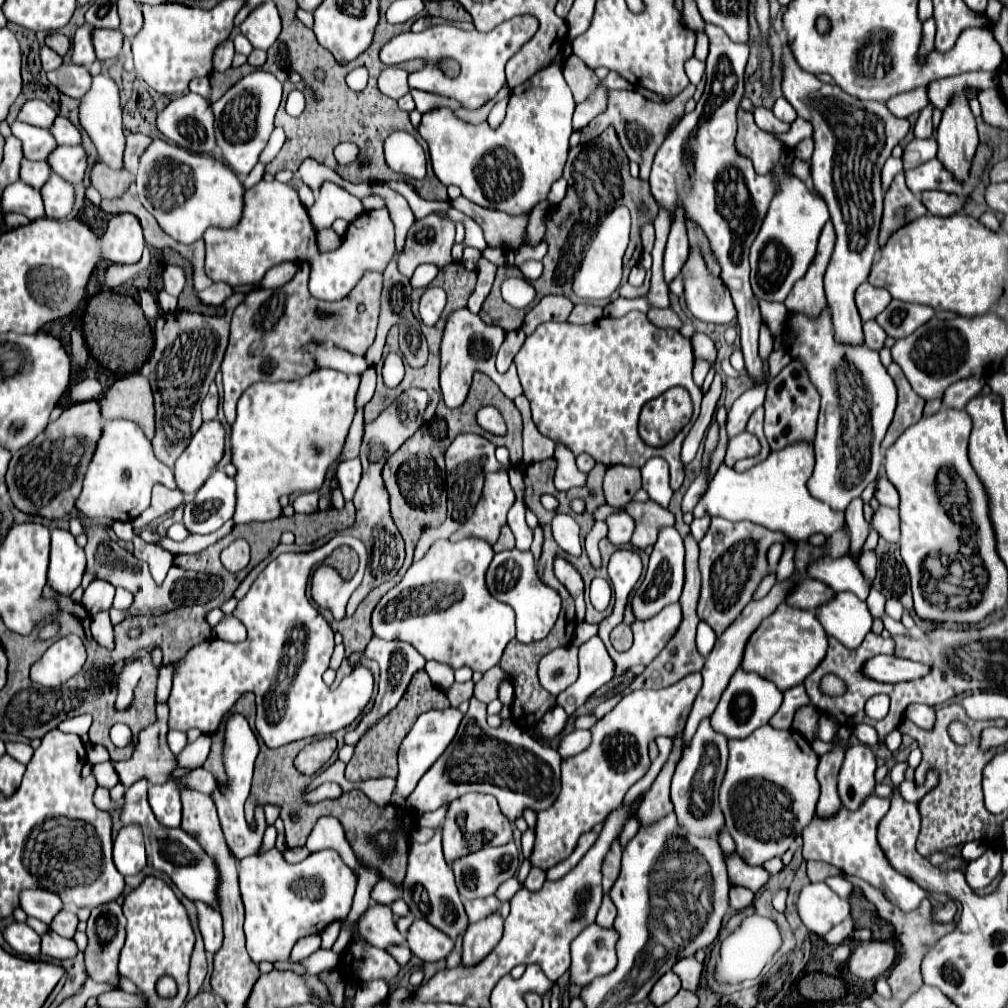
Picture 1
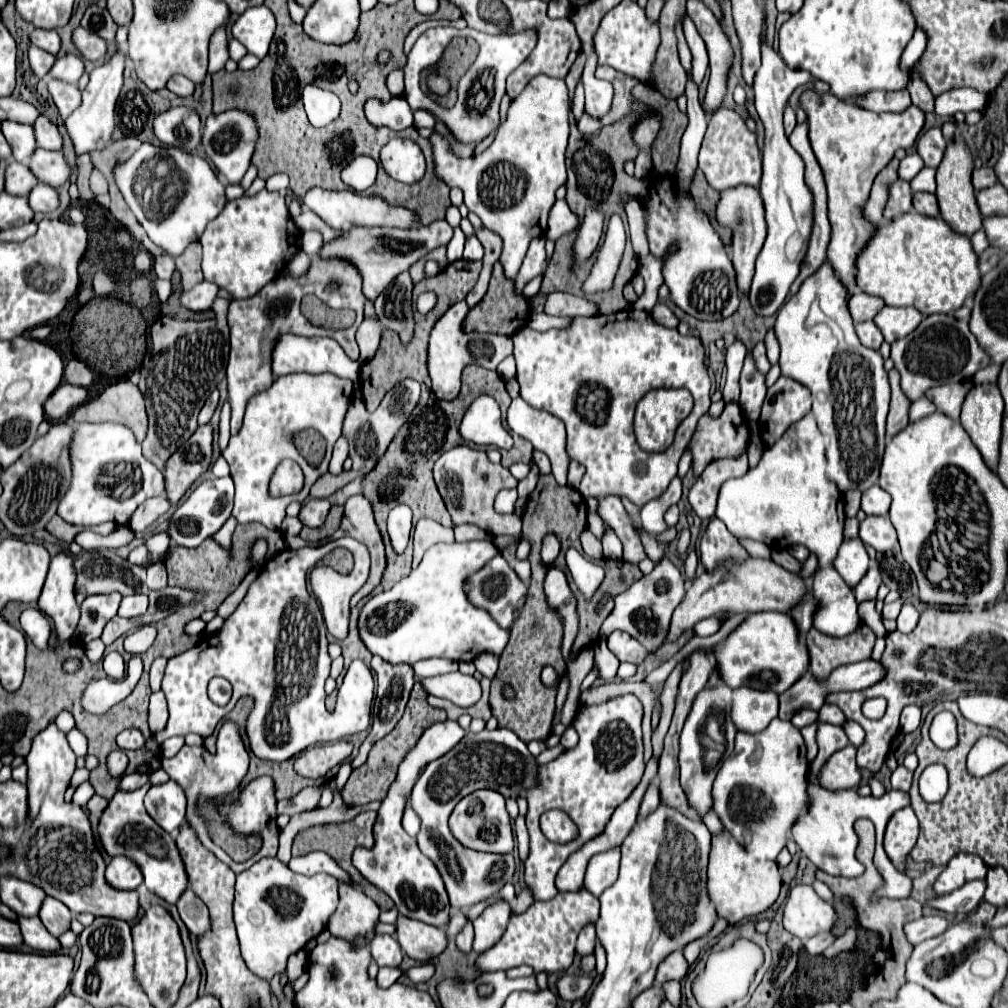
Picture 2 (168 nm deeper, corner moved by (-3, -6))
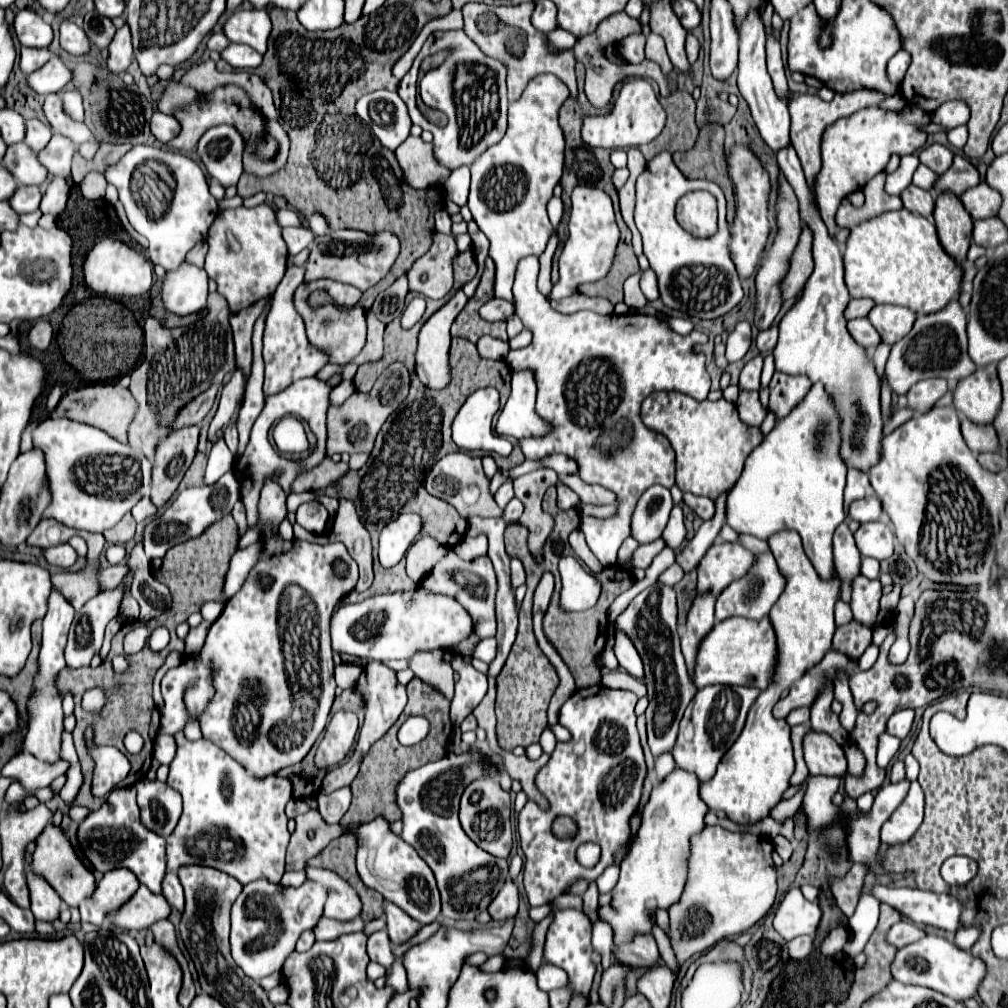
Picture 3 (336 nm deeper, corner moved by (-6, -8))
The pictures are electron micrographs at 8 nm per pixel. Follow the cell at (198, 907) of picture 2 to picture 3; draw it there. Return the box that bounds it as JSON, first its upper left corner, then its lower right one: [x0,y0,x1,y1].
[162,873,184,911]

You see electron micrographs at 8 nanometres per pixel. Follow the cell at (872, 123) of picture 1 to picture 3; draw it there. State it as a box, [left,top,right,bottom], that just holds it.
[814,105,930,235]

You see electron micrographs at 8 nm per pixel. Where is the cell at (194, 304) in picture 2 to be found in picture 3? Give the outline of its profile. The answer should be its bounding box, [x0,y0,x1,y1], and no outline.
[162,261,208,315]

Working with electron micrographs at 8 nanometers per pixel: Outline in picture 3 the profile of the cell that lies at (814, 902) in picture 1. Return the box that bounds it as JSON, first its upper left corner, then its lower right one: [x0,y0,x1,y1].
[774,887,822,941]

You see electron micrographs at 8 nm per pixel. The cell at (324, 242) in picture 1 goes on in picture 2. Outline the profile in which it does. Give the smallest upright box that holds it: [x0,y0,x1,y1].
[227,255,365,435]

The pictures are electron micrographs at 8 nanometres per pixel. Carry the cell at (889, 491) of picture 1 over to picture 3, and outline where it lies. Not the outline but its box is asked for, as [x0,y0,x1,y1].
[848,495,882,523]

